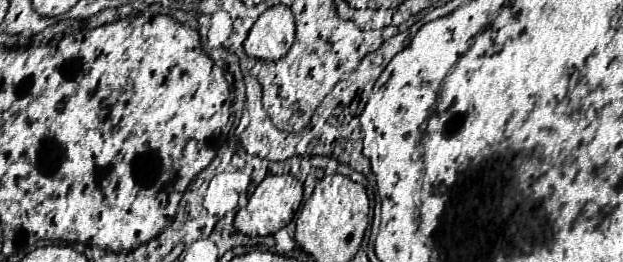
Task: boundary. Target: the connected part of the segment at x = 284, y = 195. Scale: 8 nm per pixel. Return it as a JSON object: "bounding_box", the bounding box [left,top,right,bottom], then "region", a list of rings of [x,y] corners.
{"bounding_box":[234,175,302,237],"region":[[[268,175],[252,193],[248,205],[238,209],[234,217],[234,227],[250,237],[272,235],[290,223],[296,209],[300,207],[300,201],[302,201],[302,183],[294,175]]]}

